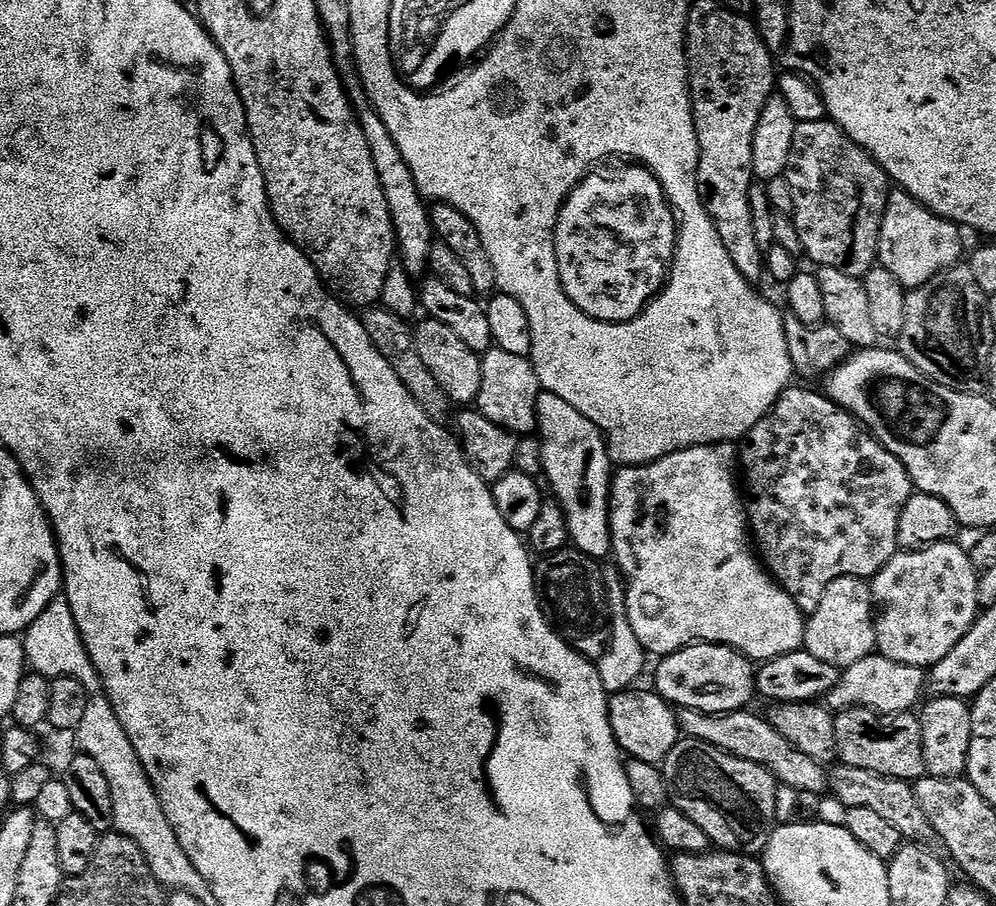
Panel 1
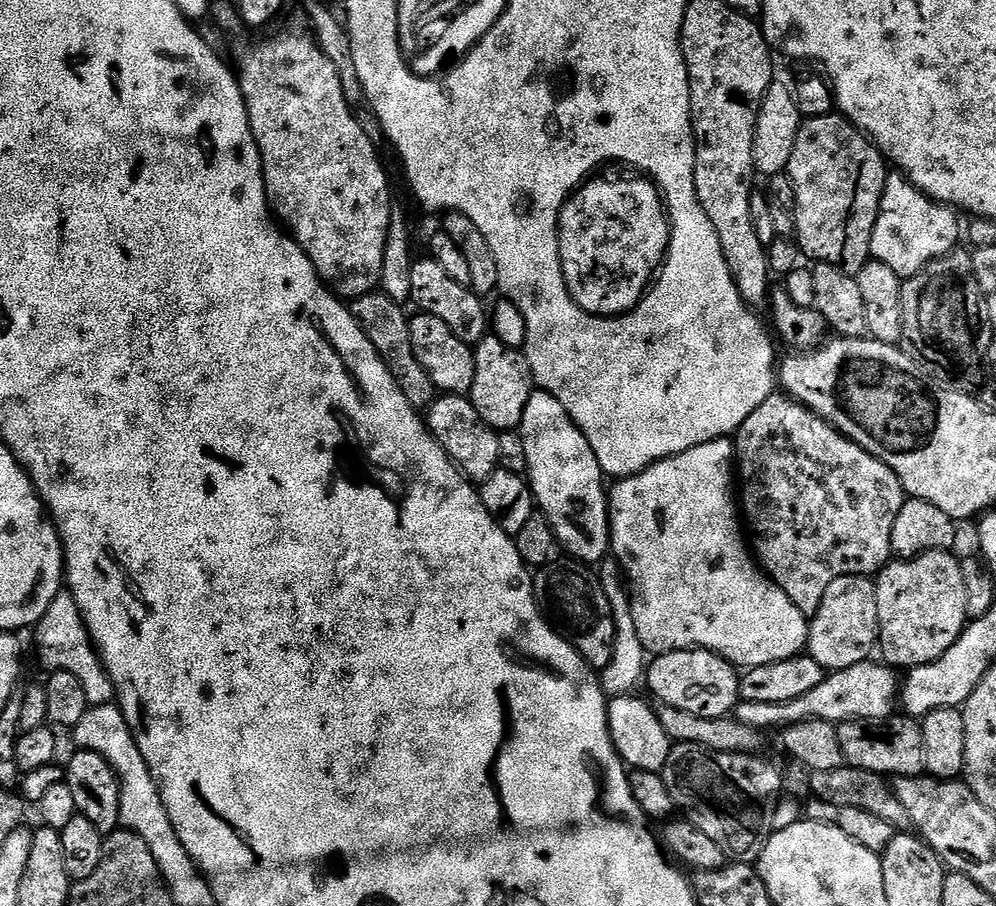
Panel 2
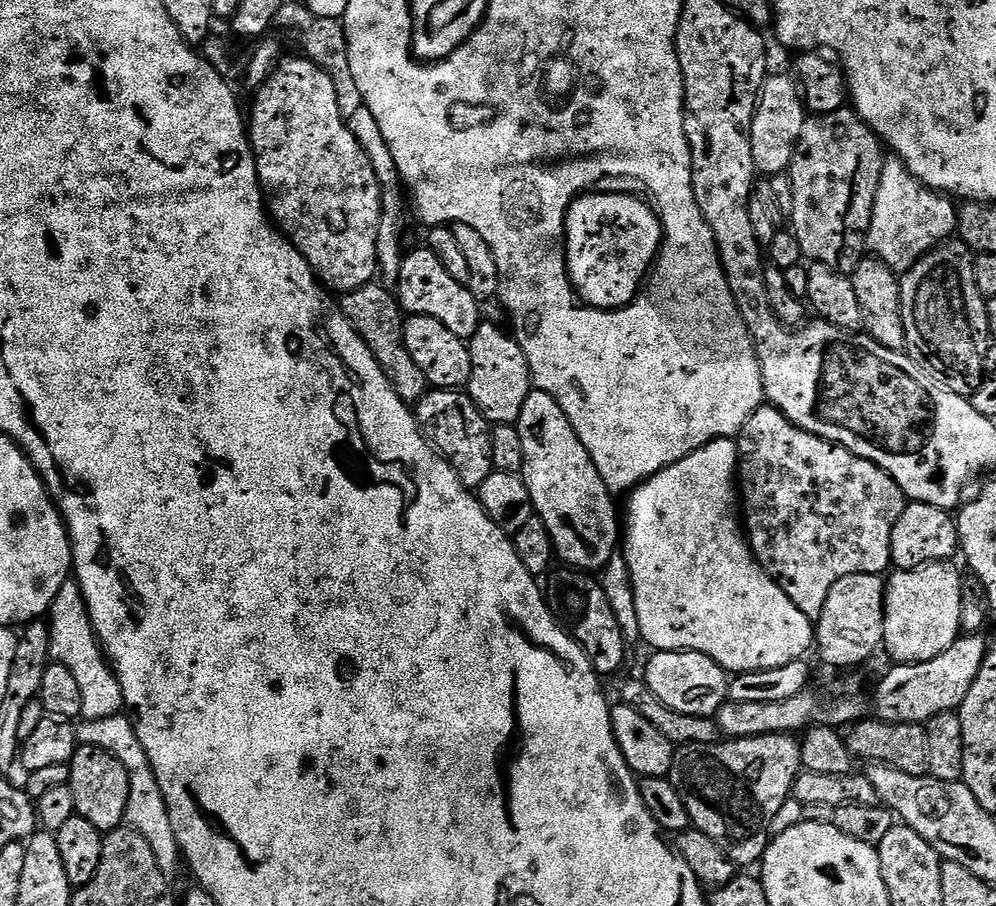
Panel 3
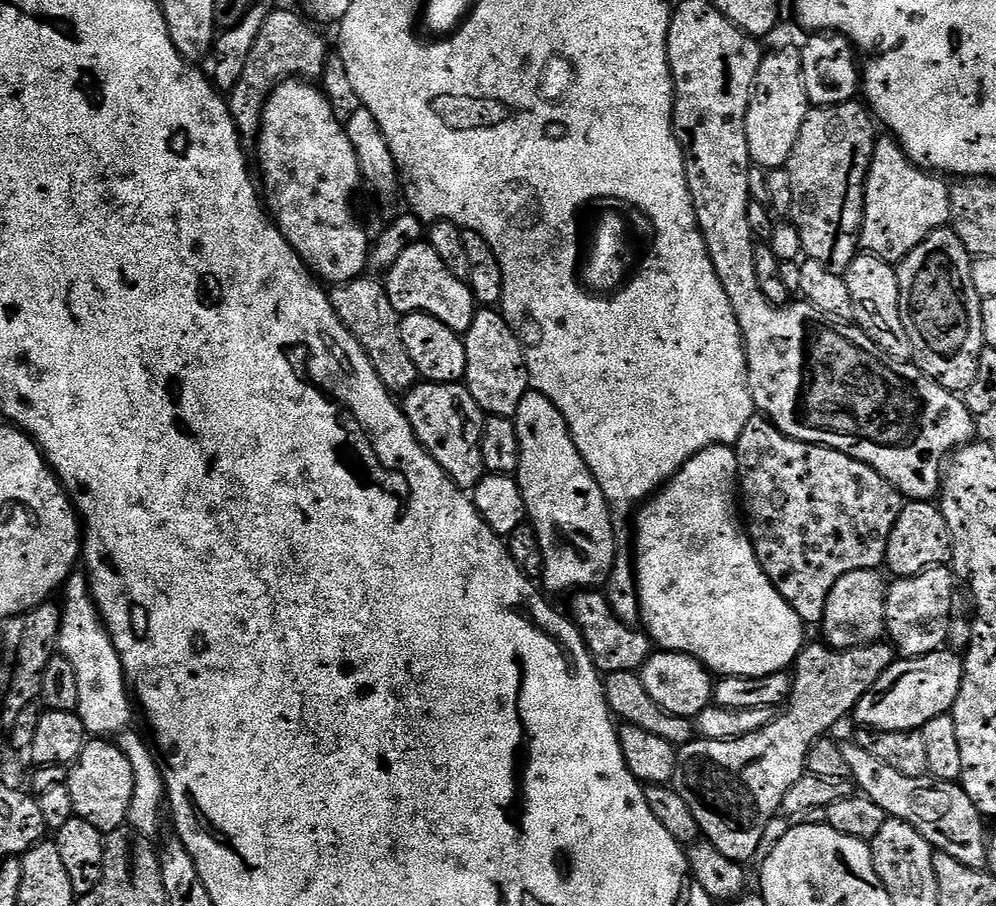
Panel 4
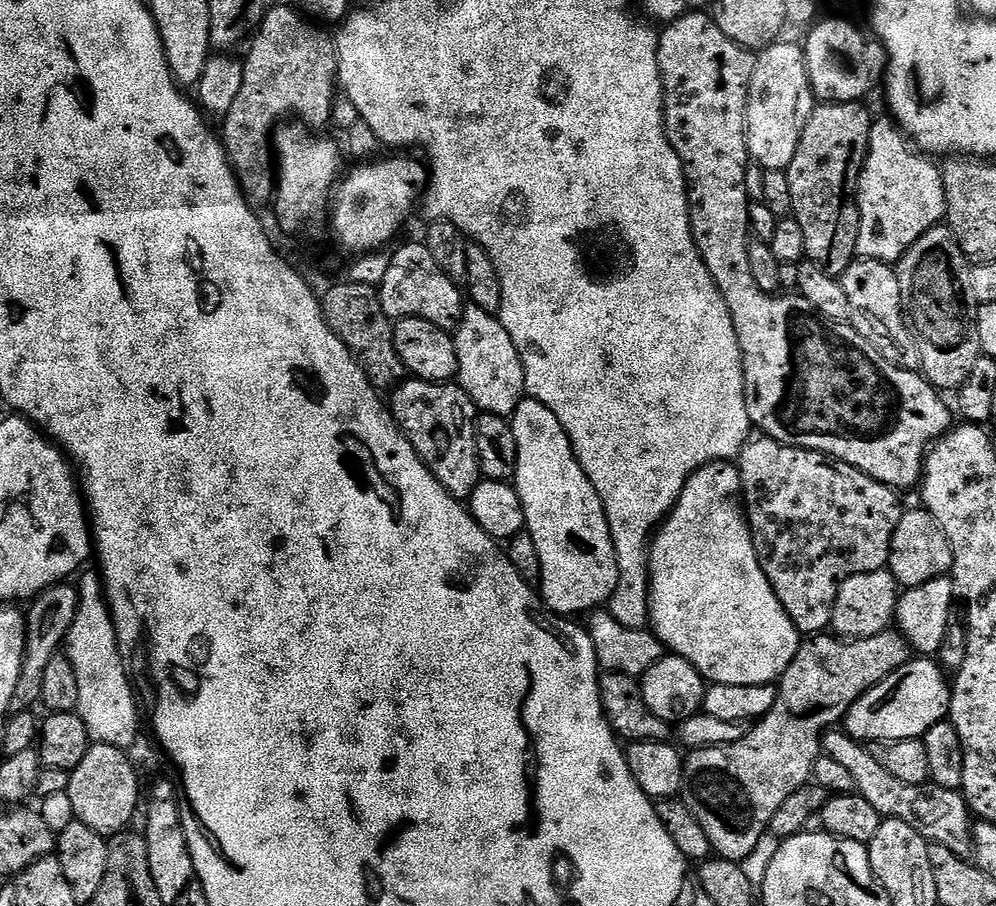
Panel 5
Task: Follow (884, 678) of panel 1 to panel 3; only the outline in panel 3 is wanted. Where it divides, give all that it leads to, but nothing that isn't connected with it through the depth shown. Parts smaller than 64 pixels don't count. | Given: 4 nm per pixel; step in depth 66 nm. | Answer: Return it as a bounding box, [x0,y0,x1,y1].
[714,684,870,740]

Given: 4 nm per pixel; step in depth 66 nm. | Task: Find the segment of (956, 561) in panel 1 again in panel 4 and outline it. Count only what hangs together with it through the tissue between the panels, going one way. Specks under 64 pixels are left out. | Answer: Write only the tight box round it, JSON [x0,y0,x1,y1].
[886,566,958,658]

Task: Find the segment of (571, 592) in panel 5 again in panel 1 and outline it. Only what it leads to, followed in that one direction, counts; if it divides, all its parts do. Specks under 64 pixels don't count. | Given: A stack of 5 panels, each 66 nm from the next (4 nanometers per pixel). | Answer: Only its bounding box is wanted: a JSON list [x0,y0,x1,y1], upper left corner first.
[536,391,614,562]

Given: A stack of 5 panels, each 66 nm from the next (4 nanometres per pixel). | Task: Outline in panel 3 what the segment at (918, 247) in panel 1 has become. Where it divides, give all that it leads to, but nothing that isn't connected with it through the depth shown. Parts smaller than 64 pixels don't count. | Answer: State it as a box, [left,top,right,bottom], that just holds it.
[866,159,958,274]

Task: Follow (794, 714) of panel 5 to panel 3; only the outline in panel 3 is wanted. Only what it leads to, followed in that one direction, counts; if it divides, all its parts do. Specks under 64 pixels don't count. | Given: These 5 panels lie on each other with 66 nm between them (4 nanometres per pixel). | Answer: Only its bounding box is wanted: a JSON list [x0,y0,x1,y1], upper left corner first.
[666,732,801,866]

